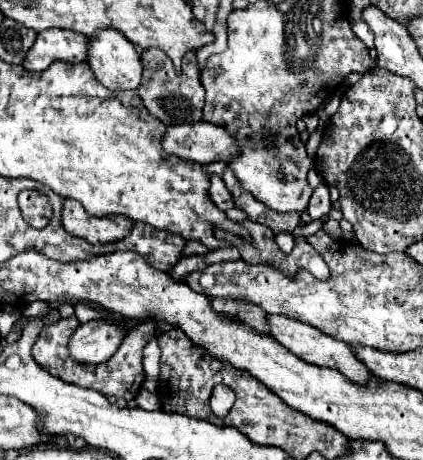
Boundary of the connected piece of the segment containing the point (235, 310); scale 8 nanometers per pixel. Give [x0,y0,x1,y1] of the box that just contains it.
[211,299,269,333]

